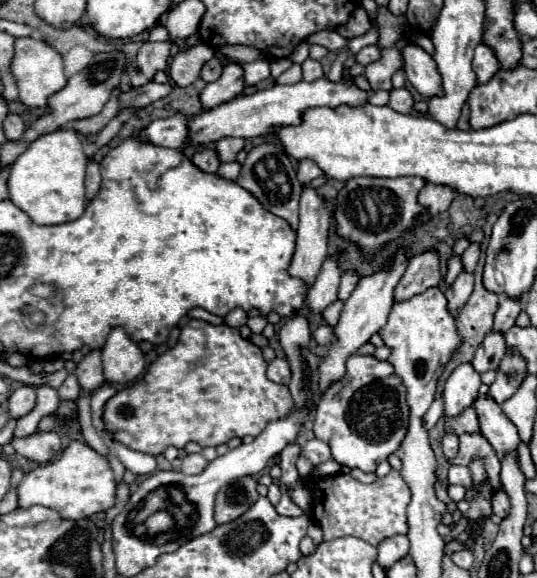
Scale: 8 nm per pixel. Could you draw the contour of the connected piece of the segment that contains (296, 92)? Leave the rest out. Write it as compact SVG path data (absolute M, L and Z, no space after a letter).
M326 77L316 79L316 81L298 81L294 85L274 85L272 89L266 91L256 91L252 95L240 95L212 111L204 111L198 117L190 119L190 131L188 131L188 141L194 145L210 145L220 141L222 137L260 137L268 135L280 127L286 125L300 125L302 123L302 113L312 107L330 107L336 109L340 105L350 105L350 107L362 107L368 103L370 91L360 89L356 83L346 85L342 81L332 83Z

